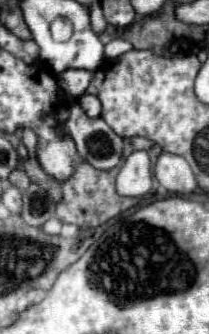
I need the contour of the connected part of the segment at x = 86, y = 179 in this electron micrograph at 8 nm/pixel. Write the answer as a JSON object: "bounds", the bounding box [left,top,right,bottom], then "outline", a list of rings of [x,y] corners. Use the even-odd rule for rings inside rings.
{"bounds":[23,128,139,228],"outline":[[[25,128],[23,130],[23,144],[27,146],[27,152],[29,152],[29,158],[23,162],[23,168],[27,172],[27,176],[31,178],[31,182],[43,186],[47,192],[53,194],[55,202],[57,202],[57,218],[65,224],[77,224],[77,226],[89,226],[89,228],[95,228],[95,226],[101,226],[103,222],[115,218],[117,214],[133,208],[139,198],[123,198],[115,192],[115,178],[119,174],[119,168],[115,170],[109,170],[109,172],[101,172],[101,170],[95,170],[93,166],[89,166],[87,162],[79,164],[73,172],[73,176],[65,182],[57,182],[53,180],[37,162],[37,136],[33,130]]]}

